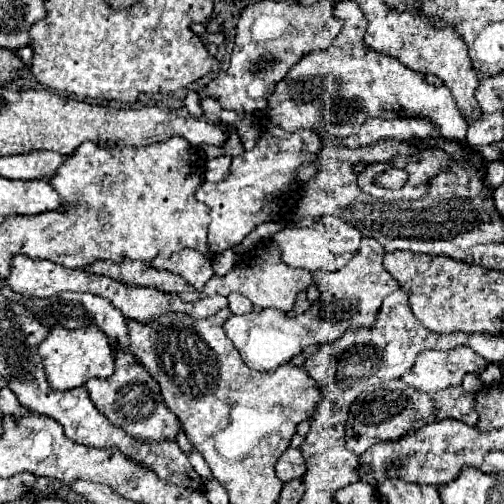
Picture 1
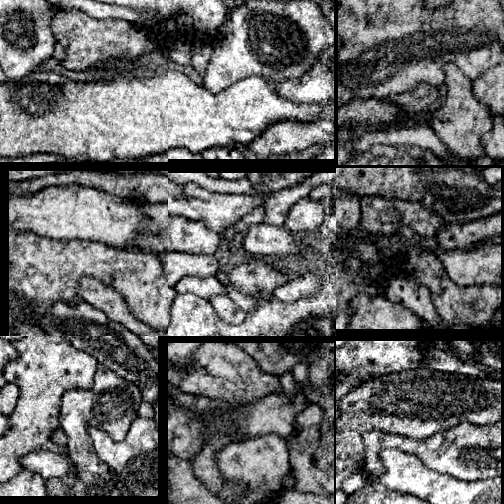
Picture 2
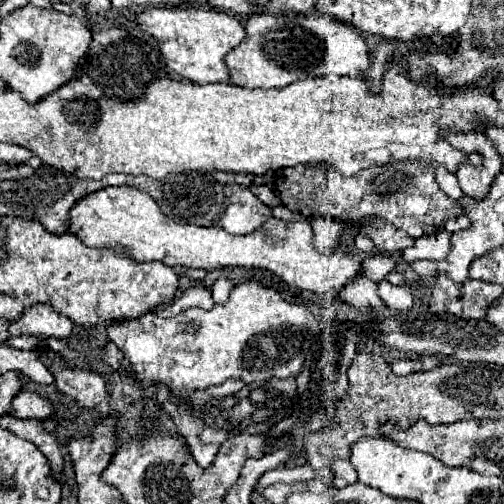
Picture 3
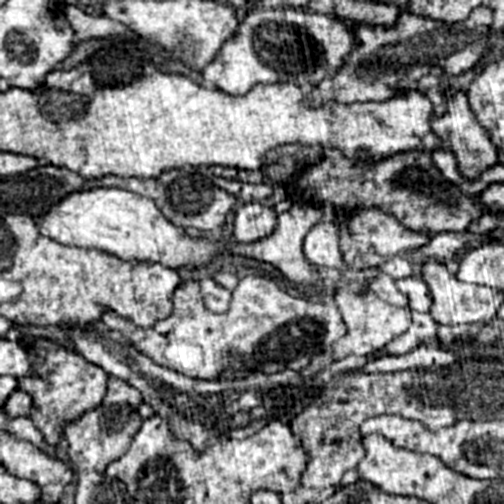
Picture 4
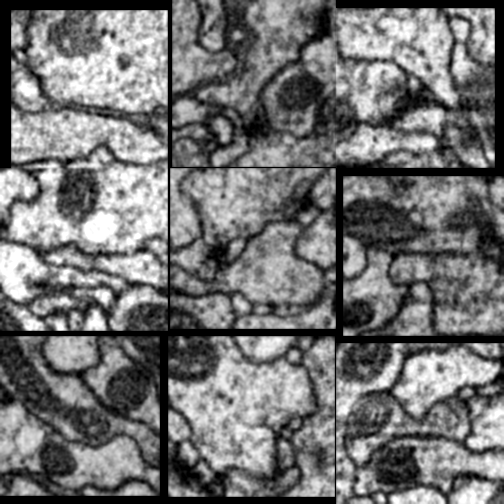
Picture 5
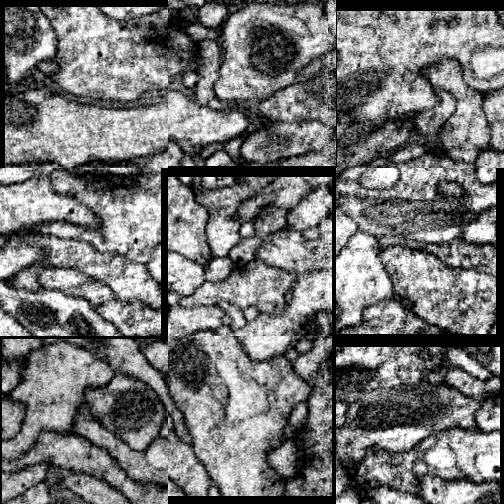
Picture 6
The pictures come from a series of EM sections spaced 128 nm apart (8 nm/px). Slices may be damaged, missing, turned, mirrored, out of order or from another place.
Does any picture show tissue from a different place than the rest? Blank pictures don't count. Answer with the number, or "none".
none

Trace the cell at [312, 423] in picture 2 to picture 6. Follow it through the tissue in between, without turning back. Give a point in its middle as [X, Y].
[300, 417]

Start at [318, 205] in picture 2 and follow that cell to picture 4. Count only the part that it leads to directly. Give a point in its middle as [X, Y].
[284, 249]

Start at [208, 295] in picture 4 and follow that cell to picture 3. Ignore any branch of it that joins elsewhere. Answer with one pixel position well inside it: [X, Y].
[198, 297]

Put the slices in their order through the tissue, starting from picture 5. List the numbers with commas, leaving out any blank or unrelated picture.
5, 1, 6, 2, 4, 3

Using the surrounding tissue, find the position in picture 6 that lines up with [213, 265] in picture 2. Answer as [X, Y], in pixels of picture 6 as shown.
[209, 268]

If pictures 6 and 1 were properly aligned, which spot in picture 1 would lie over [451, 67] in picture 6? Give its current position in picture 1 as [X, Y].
[451, 57]

